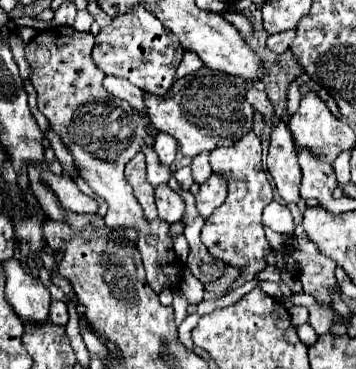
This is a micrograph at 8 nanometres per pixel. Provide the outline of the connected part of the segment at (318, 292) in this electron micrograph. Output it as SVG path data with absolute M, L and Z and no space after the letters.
M300 238L300 240L296 240L296 242L292 240L292 242L290 242L290 248L288 248L288 254L294 256L294 258L298 260L300 268L302 268L302 272L300 272L300 282L302 282L302 286L304 286L304 292L312 294L320 304L330 306L330 304L332 304L332 302L330 302L330 290L336 290L336 292L340 294L340 290L338 290L338 286L336 286L336 278L334 278L334 268L336 268L336 264L332 262L332 258L320 254L320 250L316 250L316 244L310 242L310 240L304 240L304 238Z

